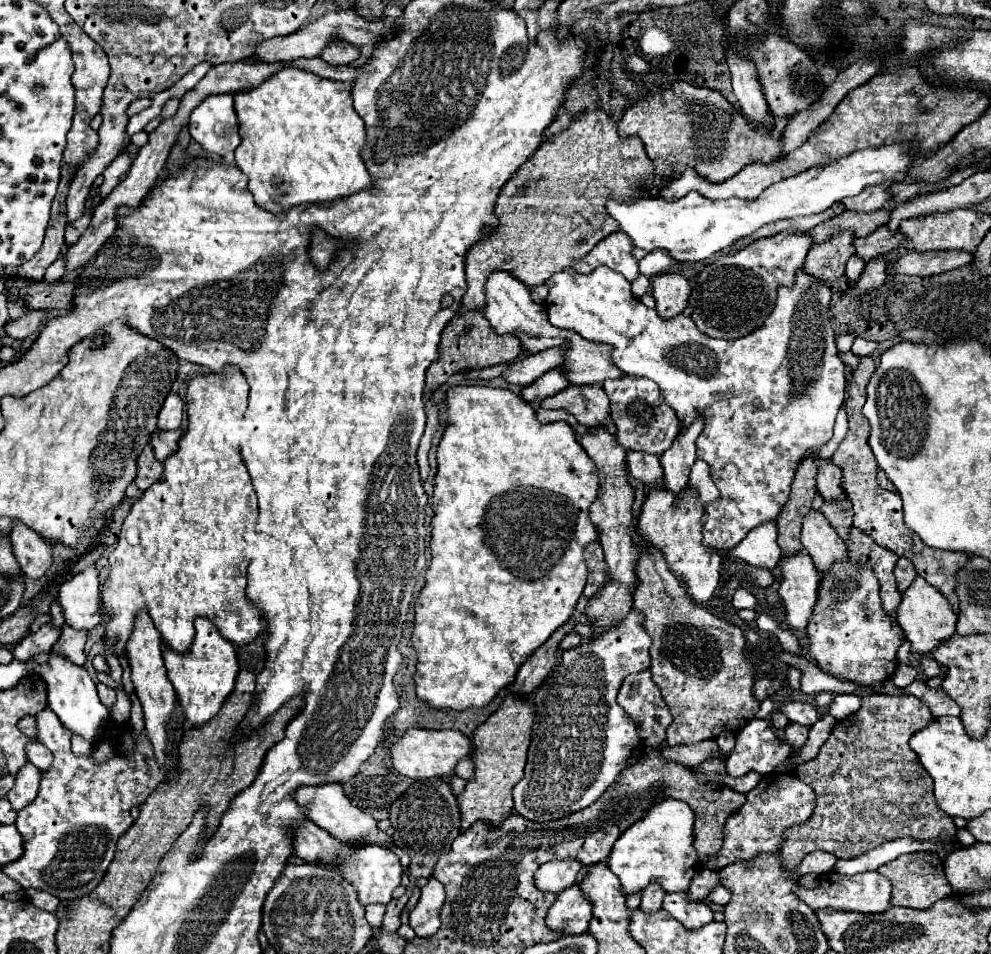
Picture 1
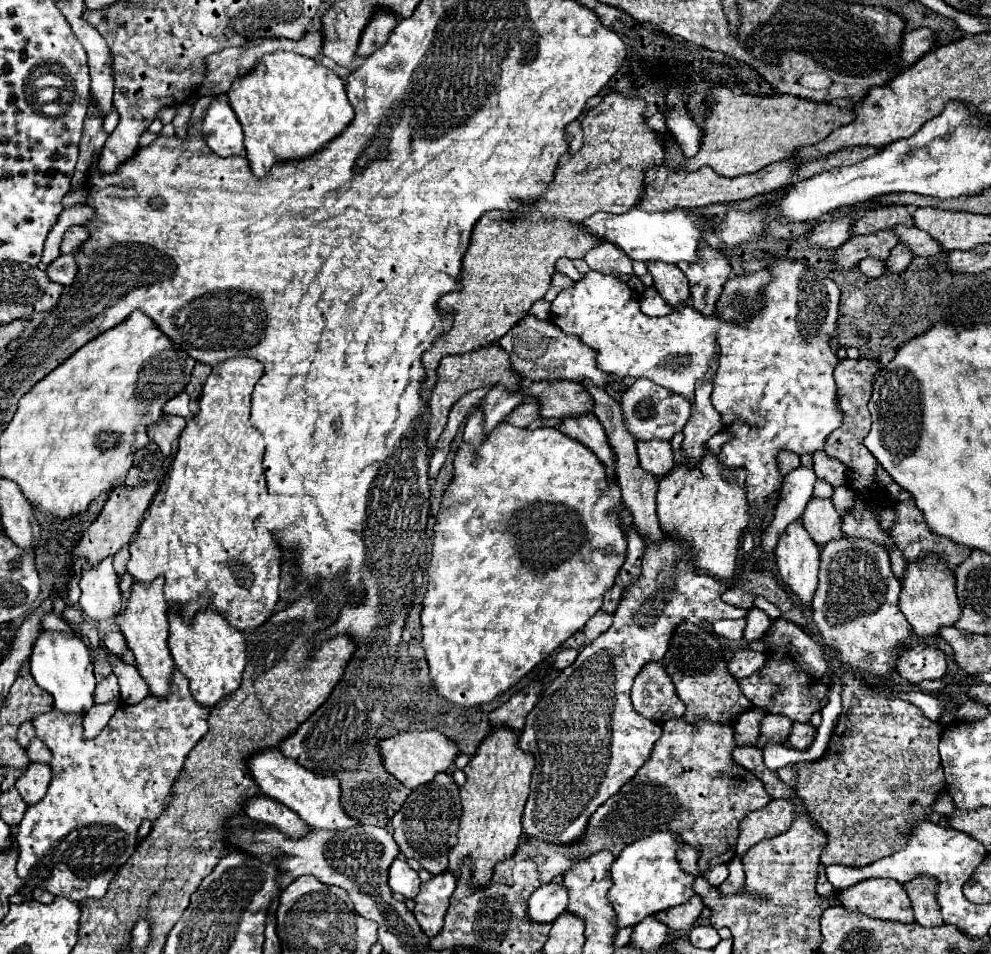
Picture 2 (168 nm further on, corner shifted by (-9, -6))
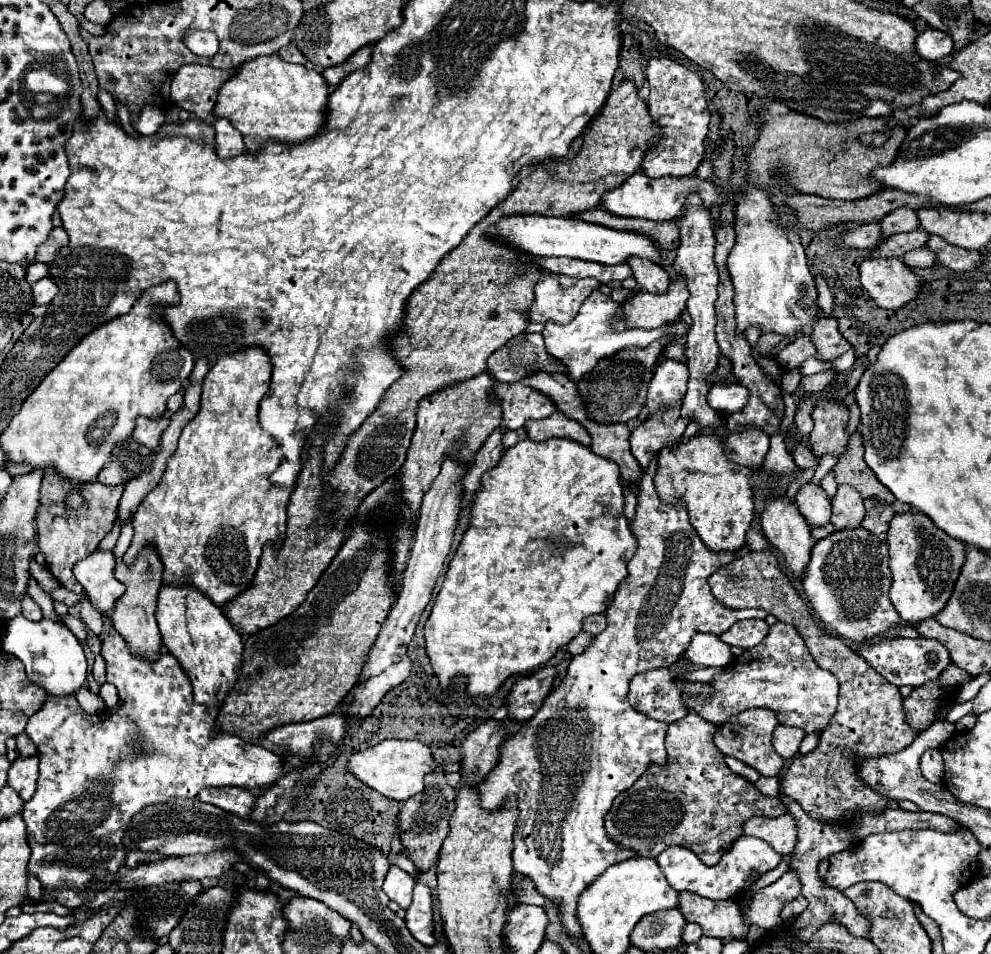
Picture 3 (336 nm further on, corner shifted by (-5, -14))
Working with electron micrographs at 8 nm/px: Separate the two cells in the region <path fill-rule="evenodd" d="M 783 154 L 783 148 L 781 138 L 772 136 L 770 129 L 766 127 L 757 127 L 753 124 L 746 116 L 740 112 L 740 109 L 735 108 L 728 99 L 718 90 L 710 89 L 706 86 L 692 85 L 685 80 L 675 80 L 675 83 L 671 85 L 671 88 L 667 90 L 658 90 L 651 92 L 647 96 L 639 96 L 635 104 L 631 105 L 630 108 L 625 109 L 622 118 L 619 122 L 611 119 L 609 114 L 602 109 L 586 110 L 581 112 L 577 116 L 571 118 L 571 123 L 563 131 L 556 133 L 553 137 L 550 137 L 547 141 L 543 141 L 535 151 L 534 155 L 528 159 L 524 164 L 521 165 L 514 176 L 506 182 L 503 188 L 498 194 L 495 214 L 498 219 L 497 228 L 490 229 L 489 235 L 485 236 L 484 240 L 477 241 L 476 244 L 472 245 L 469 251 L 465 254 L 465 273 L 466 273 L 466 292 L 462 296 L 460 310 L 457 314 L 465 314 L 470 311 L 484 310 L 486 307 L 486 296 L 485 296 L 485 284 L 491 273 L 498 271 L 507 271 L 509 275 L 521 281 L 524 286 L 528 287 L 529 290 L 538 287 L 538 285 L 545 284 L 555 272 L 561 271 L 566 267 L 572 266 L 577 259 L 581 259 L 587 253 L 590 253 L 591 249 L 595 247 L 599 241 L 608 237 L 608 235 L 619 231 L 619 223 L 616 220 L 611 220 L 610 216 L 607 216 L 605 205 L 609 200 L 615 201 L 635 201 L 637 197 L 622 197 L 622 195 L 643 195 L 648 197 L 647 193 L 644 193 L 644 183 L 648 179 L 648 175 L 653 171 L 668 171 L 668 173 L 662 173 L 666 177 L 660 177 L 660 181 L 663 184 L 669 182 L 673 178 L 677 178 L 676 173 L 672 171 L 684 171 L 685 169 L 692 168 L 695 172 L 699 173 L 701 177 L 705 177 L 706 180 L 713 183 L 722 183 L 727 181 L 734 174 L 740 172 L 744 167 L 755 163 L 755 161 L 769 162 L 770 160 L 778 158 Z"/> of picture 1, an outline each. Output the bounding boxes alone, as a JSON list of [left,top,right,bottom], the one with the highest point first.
[[618,79,783,184],[457,109,654,314]]

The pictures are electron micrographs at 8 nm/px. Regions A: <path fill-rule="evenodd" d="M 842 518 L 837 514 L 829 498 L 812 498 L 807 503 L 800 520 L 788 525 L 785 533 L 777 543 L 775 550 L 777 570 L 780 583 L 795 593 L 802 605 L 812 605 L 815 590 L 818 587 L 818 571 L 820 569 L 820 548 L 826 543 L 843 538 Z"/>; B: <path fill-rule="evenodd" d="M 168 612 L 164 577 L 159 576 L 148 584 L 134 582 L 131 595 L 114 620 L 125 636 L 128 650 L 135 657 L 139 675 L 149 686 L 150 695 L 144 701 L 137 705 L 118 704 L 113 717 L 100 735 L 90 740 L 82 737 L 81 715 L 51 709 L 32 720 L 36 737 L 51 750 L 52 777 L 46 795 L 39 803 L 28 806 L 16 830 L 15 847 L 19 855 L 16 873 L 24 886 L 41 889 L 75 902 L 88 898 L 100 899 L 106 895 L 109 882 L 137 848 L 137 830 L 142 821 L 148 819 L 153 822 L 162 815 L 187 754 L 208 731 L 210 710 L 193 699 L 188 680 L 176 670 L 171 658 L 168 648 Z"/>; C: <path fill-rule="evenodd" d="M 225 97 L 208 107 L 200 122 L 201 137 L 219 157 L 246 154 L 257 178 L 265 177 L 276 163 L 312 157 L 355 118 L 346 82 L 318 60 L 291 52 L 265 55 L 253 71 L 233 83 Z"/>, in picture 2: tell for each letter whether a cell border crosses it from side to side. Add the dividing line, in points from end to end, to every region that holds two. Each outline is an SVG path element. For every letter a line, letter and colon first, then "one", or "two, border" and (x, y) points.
A: two, border (800, 520), (806, 533), (819, 548)
B: two, border (175, 669), (172, 673), (170, 688), (167, 693), (161, 697), (150, 695)
C: two, border (226, 98), (241, 125), (244, 151), (246, 153)

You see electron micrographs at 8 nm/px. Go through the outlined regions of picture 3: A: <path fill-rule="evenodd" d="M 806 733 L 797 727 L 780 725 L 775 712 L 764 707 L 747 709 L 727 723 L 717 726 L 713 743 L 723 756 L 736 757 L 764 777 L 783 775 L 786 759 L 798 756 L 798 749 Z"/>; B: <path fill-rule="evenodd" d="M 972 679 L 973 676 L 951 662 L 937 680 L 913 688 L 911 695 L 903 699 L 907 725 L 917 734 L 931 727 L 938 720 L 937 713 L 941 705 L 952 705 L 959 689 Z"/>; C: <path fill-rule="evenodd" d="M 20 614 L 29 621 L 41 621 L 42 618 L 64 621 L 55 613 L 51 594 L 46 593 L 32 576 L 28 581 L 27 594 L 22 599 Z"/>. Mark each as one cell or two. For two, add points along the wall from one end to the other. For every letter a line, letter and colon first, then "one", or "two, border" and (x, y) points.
A: two, border (779, 724), (772, 731), (771, 741), (774, 750), (784, 760)
B: one
C: two, border (27, 594), (39, 607), (43, 617)

